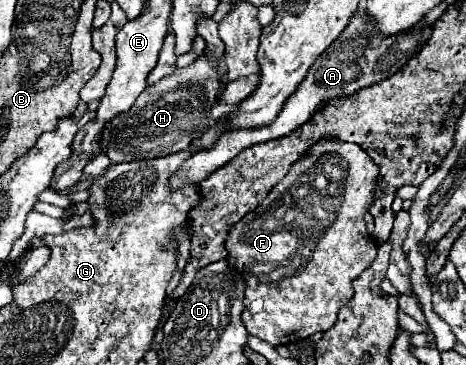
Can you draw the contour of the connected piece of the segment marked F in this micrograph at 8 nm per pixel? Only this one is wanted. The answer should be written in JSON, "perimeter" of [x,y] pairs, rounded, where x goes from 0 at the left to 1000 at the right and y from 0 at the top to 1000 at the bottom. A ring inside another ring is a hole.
{"perimeter":[[[691,375],[648,425],[618,474],[579,518],[571,545],[506,616],[485,649],[489,726],[511,742],[528,775],[519,885],[536,918],[579,945],[627,945],[682,907],[704,907],[734,836],[755,819],[755,770],[803,715],[811,671],[785,633],[781,589],[807,545],[811,452],[764,392]],[[661,523],[682,523],[687,551],[708,551],[708,600],[687,600],[661,545]]]}

